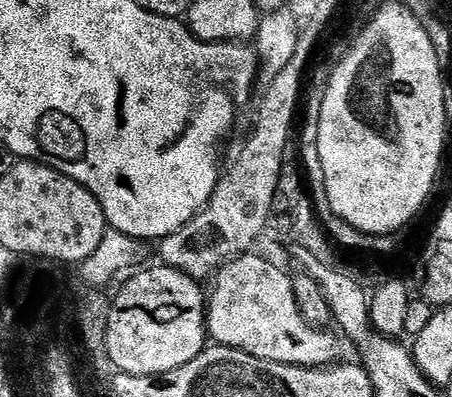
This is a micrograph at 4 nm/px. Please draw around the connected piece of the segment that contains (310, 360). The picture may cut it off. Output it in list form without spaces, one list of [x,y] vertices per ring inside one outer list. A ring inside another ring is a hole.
[[[249,252],[221,266],[215,275],[215,282],[216,287],[213,288],[212,294],[210,290],[210,297],[206,302],[206,330],[213,343],[241,350],[250,356],[258,356],[258,360],[270,360],[291,366],[323,368],[337,361],[337,335],[328,334],[332,332],[311,326],[305,320],[296,303],[296,287],[289,271],[278,271],[268,262],[267,257],[259,258],[256,252]]]

